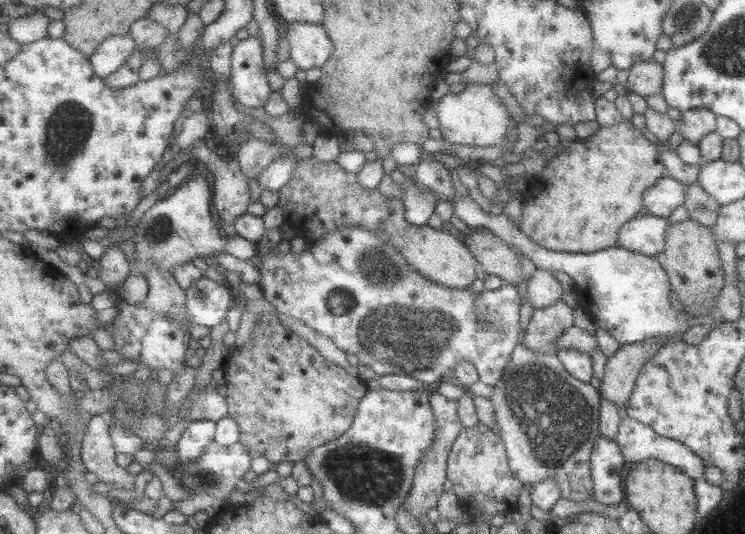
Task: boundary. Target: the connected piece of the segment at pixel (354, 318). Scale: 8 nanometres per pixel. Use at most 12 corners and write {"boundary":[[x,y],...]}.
{"boundary":[[360,225],[260,286],[378,377],[503,379],[521,298],[432,280]]}

